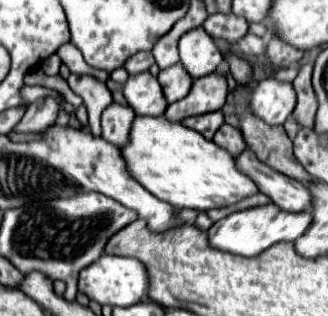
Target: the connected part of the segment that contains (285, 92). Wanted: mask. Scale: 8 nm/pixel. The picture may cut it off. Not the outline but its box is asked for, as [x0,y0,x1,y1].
[249,78,297,126]

